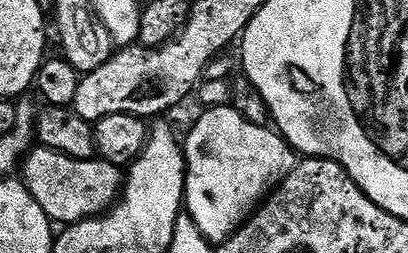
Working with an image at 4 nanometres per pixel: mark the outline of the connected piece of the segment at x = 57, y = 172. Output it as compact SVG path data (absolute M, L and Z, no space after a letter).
M36 146L27 153L21 165L22 183L27 185L29 194L45 210L45 214L56 225L70 226L90 220L93 216L102 216L120 199L121 172L109 162L100 160L74 160L65 154Z

